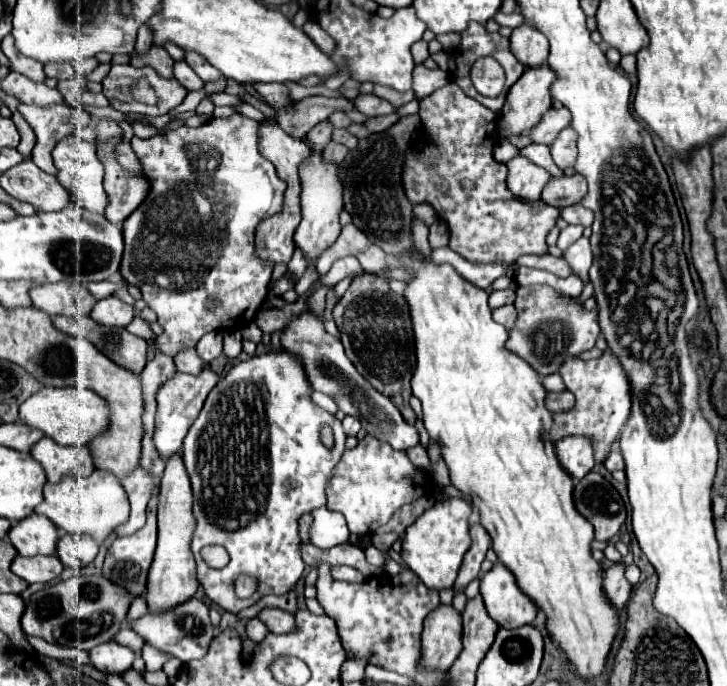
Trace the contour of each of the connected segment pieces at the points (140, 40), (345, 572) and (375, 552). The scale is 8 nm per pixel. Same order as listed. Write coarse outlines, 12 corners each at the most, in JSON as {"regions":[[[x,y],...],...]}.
{"regions":[[[147,25],[139,29],[135,49],[146,53],[151,47],[153,33]],[[331,567],[331,577],[361,583],[365,577],[353,567]],[[369,545],[365,549],[371,565],[383,567],[385,553]]]}

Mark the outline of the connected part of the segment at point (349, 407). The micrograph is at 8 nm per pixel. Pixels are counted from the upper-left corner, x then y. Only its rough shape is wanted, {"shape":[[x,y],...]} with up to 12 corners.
{"shape":[[315,313],[293,317],[281,345],[367,433],[401,451],[417,429],[361,377]]}

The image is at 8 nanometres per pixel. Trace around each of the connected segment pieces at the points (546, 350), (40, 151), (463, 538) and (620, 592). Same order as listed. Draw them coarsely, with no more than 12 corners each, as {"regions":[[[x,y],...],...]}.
{"regions":[[[517,289],[507,349],[539,375],[599,337],[597,307]],[[20,104],[17,109],[37,135],[31,157],[55,173],[51,149],[91,125],[91,115],[65,105]],[[435,503],[407,527],[401,559],[427,587],[453,587],[471,505]],[[625,565],[605,571],[605,593],[621,609],[631,593]]]}

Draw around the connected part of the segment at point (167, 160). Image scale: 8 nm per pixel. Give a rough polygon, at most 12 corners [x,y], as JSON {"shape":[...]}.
{"shape":[[239,113],[133,151],[123,223],[175,357],[259,313],[285,183]]}

